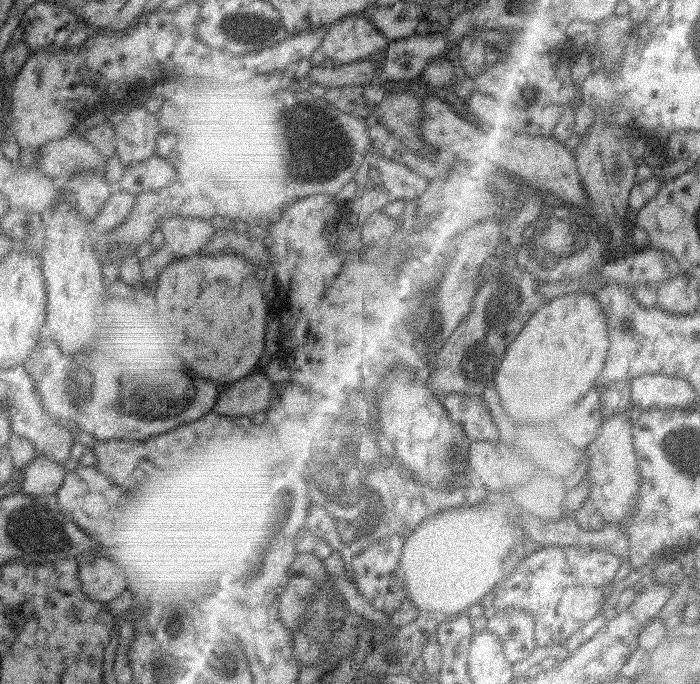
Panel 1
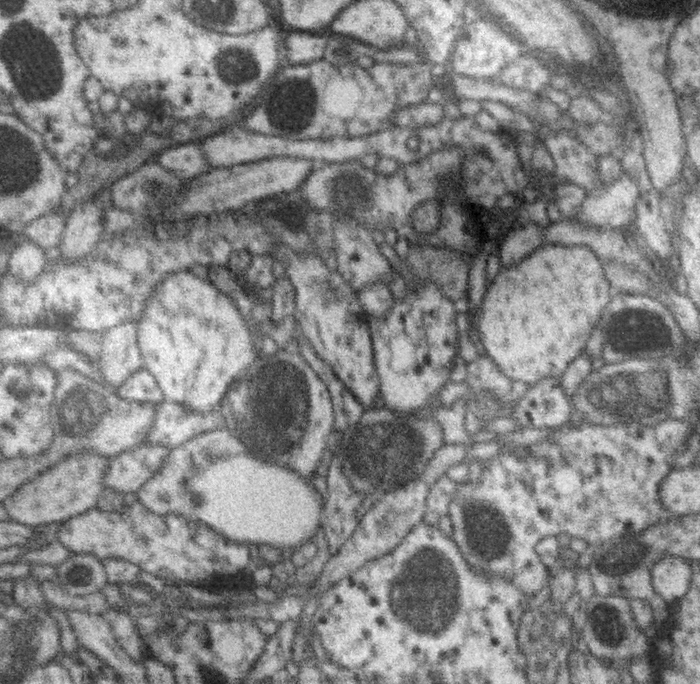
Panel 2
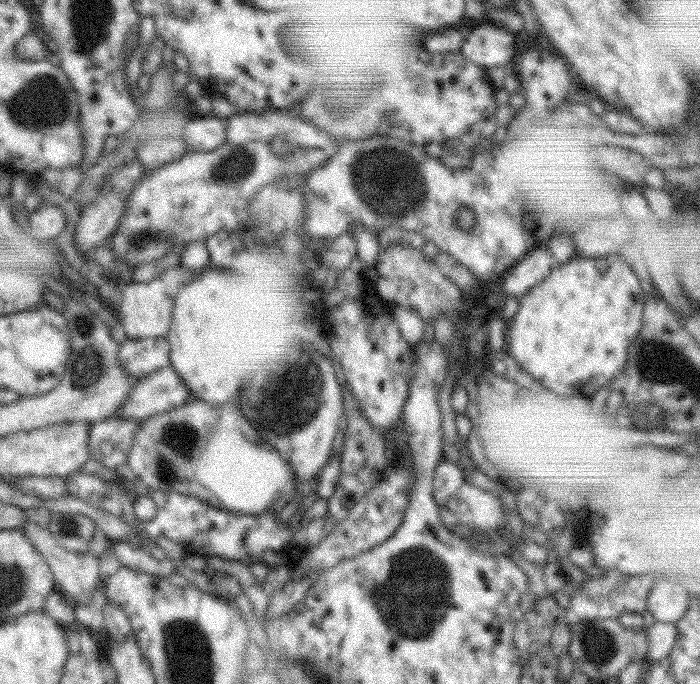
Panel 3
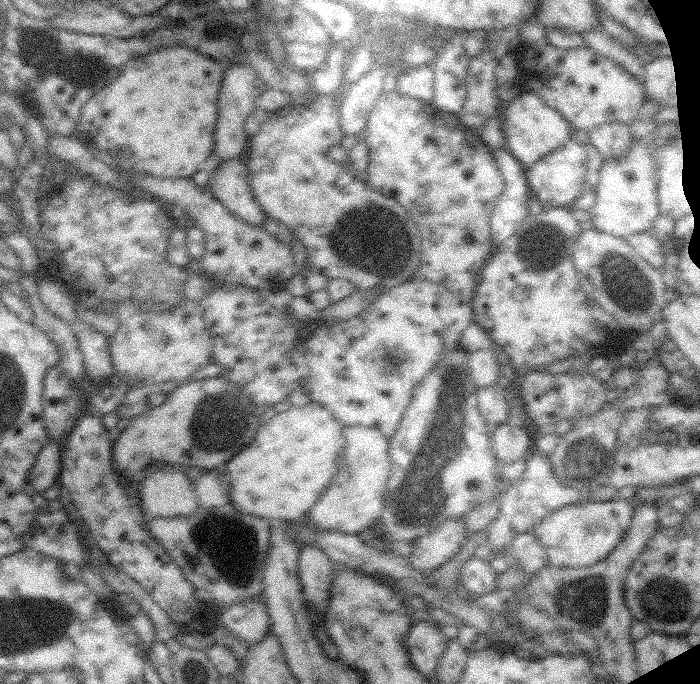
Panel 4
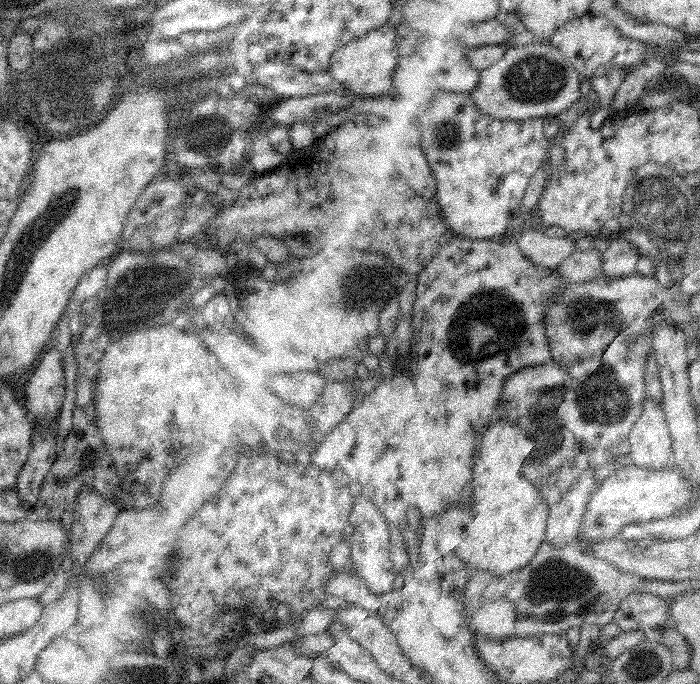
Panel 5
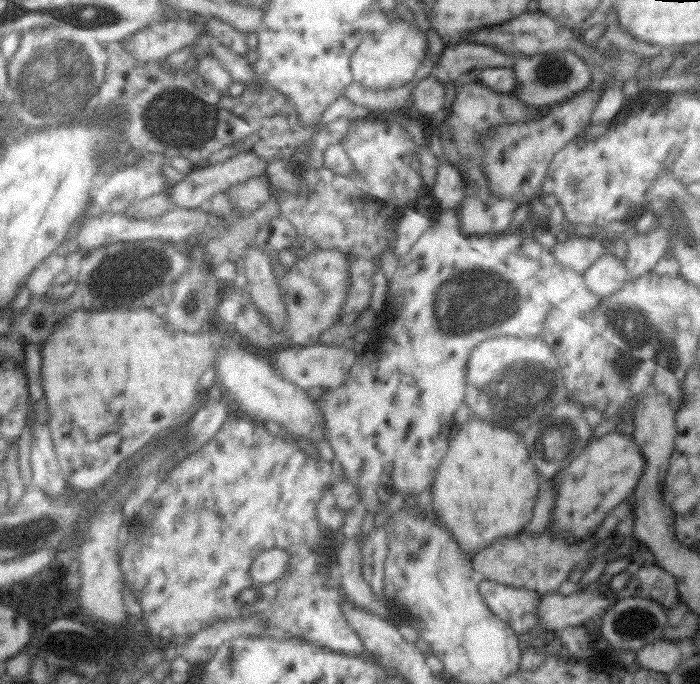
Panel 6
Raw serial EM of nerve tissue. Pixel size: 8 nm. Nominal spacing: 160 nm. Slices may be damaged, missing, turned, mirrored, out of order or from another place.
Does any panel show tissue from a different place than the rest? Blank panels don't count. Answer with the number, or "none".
none

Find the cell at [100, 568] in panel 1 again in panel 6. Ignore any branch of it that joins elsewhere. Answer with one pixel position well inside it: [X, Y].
[3, 631]

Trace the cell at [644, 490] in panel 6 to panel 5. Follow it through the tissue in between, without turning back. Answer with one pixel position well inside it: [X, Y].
[649, 442]

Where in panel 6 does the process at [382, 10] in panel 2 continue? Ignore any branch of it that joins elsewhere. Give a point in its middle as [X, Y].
[379, 63]

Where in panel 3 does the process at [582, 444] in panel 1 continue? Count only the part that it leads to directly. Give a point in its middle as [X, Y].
[141, 357]

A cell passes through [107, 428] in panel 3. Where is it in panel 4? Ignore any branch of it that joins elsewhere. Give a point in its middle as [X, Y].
[248, 619]

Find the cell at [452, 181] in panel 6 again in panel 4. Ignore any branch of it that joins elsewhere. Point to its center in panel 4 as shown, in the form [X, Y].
[509, 213]

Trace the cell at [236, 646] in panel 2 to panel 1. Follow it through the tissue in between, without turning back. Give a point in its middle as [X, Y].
[489, 670]

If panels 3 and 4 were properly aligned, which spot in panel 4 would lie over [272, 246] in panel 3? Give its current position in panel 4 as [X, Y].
[370, 369]

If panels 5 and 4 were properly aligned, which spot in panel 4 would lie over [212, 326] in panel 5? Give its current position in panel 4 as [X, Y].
[237, 122]

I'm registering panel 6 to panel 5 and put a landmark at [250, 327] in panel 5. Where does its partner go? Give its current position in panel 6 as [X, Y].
[219, 307]

